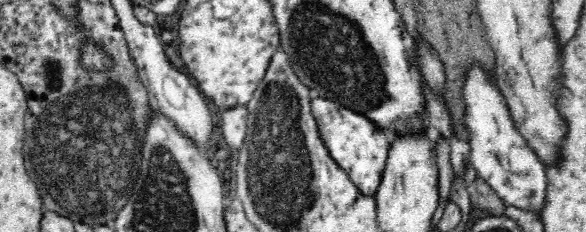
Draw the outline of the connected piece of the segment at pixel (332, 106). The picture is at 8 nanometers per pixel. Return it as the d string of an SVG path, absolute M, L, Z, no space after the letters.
M317 96L317 98L310 98L310 102L319 136L325 148L329 150L331 158L350 176L359 190L366 195L374 195L386 166L386 158L393 138L391 129L375 123L373 119L367 118L367 115L343 108L341 104L329 98Z

